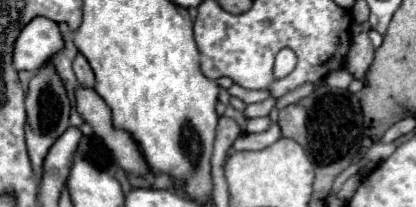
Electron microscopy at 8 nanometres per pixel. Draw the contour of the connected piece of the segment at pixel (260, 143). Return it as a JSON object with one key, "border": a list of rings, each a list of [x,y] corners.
{"border":[[[272,124],[266,132],[262,134],[240,134],[234,142],[234,150],[262,150],[270,144],[274,144],[280,138],[280,128],[278,124]]]}

